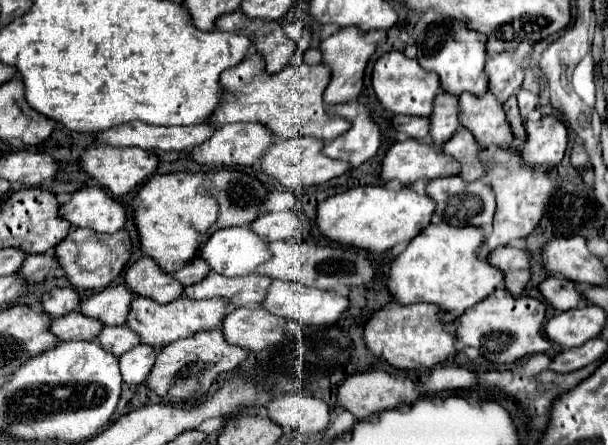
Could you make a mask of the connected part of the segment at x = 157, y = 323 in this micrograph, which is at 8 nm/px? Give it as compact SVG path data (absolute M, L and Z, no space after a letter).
M132 298L126 326L140 336L140 344L164 348L180 338L194 336L200 330L218 330L220 318L226 314L226 308L228 308L228 302L224 302L222 298L196 300L196 302L188 298L176 298L164 306L160 306L158 302L148 302L148 298Z

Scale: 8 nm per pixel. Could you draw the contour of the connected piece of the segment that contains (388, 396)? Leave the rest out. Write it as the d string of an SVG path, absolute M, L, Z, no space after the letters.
M372 370L372 372L362 372L362 374L352 374L348 376L342 386L338 388L338 402L342 408L352 412L356 420L364 420L372 414L378 414L382 410L396 408L400 404L412 404L418 400L422 392L410 378L396 378L384 370Z

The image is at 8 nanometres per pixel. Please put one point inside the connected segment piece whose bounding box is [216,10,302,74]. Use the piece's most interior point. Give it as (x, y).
(268, 38)

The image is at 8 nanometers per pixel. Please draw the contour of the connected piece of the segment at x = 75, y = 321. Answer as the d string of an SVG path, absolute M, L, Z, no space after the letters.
M72 312L62 318L52 318L48 330L52 330L58 340L94 340L102 326L94 318L82 318L80 312Z

